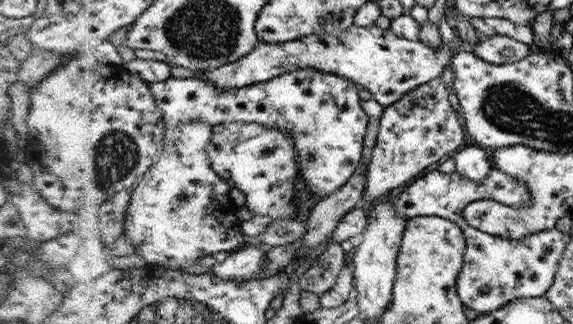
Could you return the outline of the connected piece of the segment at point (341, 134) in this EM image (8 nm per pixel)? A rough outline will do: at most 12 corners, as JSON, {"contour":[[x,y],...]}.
{"contour":[[304,68],[232,91],[203,74],[150,87],[171,127],[275,126],[317,204],[361,162],[349,78]]}

